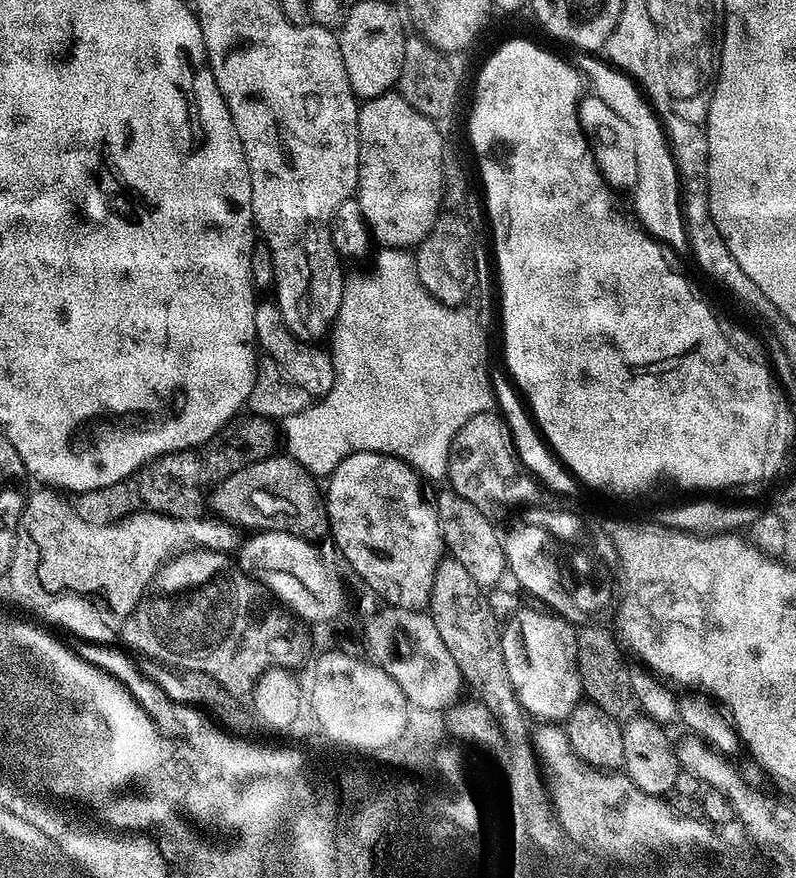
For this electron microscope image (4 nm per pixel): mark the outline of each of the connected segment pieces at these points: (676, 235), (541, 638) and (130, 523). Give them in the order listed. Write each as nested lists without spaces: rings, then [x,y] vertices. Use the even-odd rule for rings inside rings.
[[[584,54],[578,63],[581,73],[592,83],[591,91],[618,114],[619,118],[634,130],[637,139],[637,182],[631,189],[632,204],[636,207],[635,219],[653,240],[665,249],[673,248],[676,252],[687,253],[688,229],[684,226],[684,209],[680,195],[680,176],[676,172],[676,163],[672,157],[672,149],[668,146],[668,138],[660,117],[656,115],[651,103],[631,76],[603,59],[595,60],[595,55]]]
[[[521,607],[518,615],[503,625],[502,658],[525,713],[532,718],[537,716],[540,722],[564,722],[582,700],[577,629],[561,616],[536,608]]]
[[[40,490],[27,497],[20,521],[16,527],[16,545],[12,547],[12,560],[8,564],[6,583],[11,587],[11,593],[28,596],[28,576],[40,582],[40,586],[48,590],[70,590],[72,596],[91,598],[96,596],[96,604],[100,607],[100,616],[105,625],[120,624],[129,619],[133,609],[148,583],[160,565],[169,559],[170,554],[177,550],[186,550],[191,546],[209,548],[215,552],[235,553],[242,543],[241,529],[235,524],[221,522],[219,519],[178,520],[172,516],[163,516],[161,512],[141,510],[106,526],[90,526],[90,522],[80,523],[71,512],[74,509],[71,503],[63,500],[65,497],[56,490]]]

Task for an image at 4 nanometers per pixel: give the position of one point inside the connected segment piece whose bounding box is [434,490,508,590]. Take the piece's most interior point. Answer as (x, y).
(469, 537)

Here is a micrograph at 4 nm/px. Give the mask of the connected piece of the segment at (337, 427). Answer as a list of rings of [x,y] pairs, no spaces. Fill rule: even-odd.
[[[380,248],[377,253],[369,272],[351,273],[345,279],[342,302],[330,329],[334,386],[325,396],[309,403],[306,410],[283,421],[282,436],[288,439],[286,452],[316,478],[327,477],[333,461],[344,460],[351,452],[381,452],[404,460],[425,481],[443,481],[458,430],[474,414],[497,407],[489,376],[488,348],[479,322],[470,313],[434,299],[422,286],[411,251]],[[320,452],[329,452],[333,461],[323,460]]]

